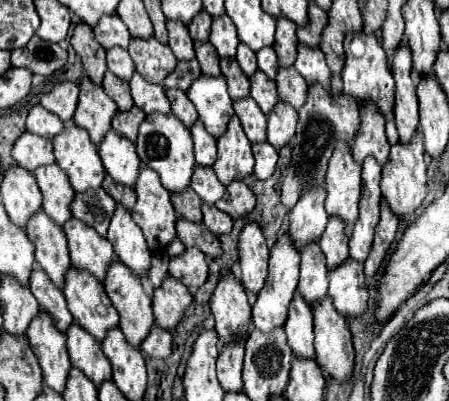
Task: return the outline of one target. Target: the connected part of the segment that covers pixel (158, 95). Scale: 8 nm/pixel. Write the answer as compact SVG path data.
M139 72L133 74L133 78L129 80L131 86L131 96L135 100L135 106L139 106L145 114L151 112L171 112L169 108L169 100L165 96L165 88L161 84L151 84L147 82L143 76L139 76Z

